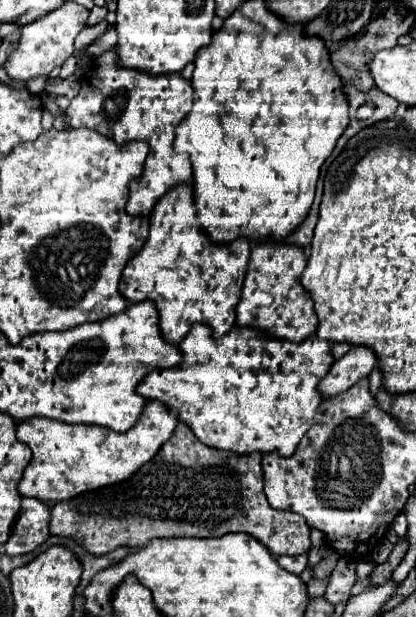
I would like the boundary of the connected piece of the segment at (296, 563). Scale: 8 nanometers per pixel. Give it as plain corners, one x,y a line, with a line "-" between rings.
307,553
303,555
297,555
297,557
289,557
289,555
283,555
283,557
277,557
279,565
289,571
289,573
295,573
295,575
301,575
305,569
307,569

